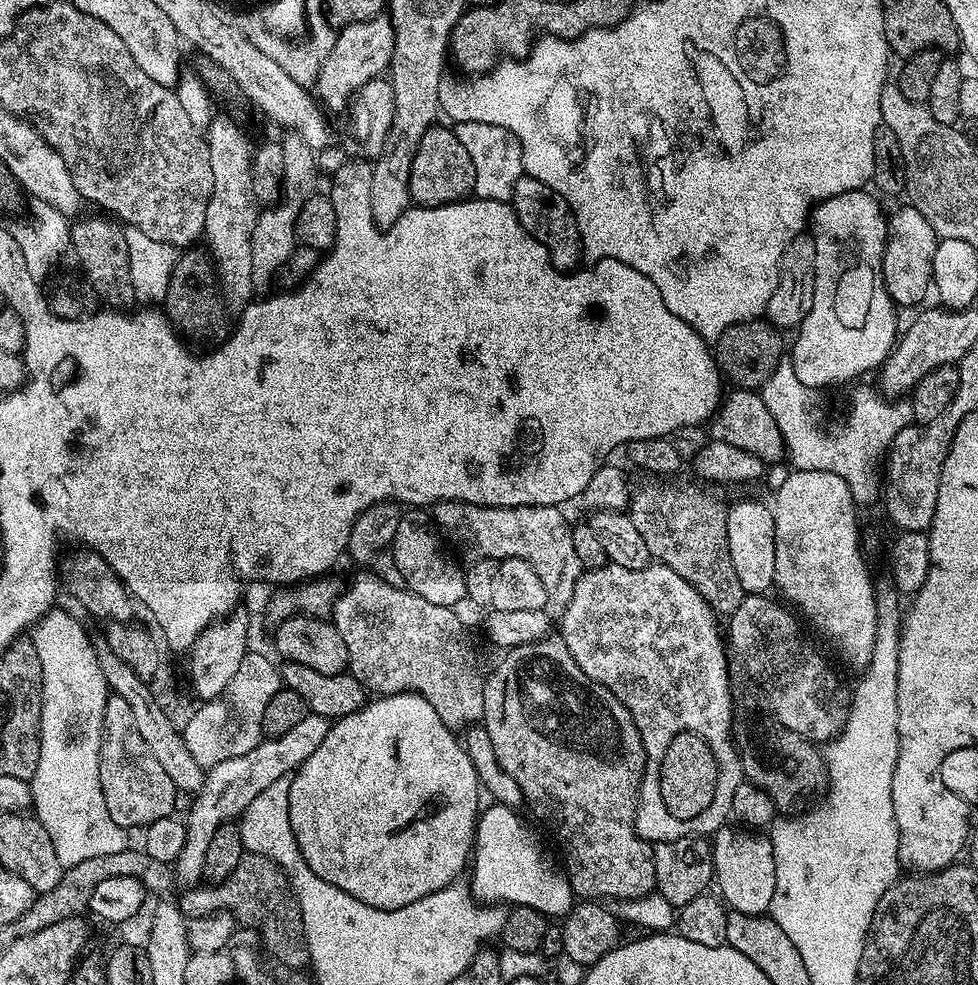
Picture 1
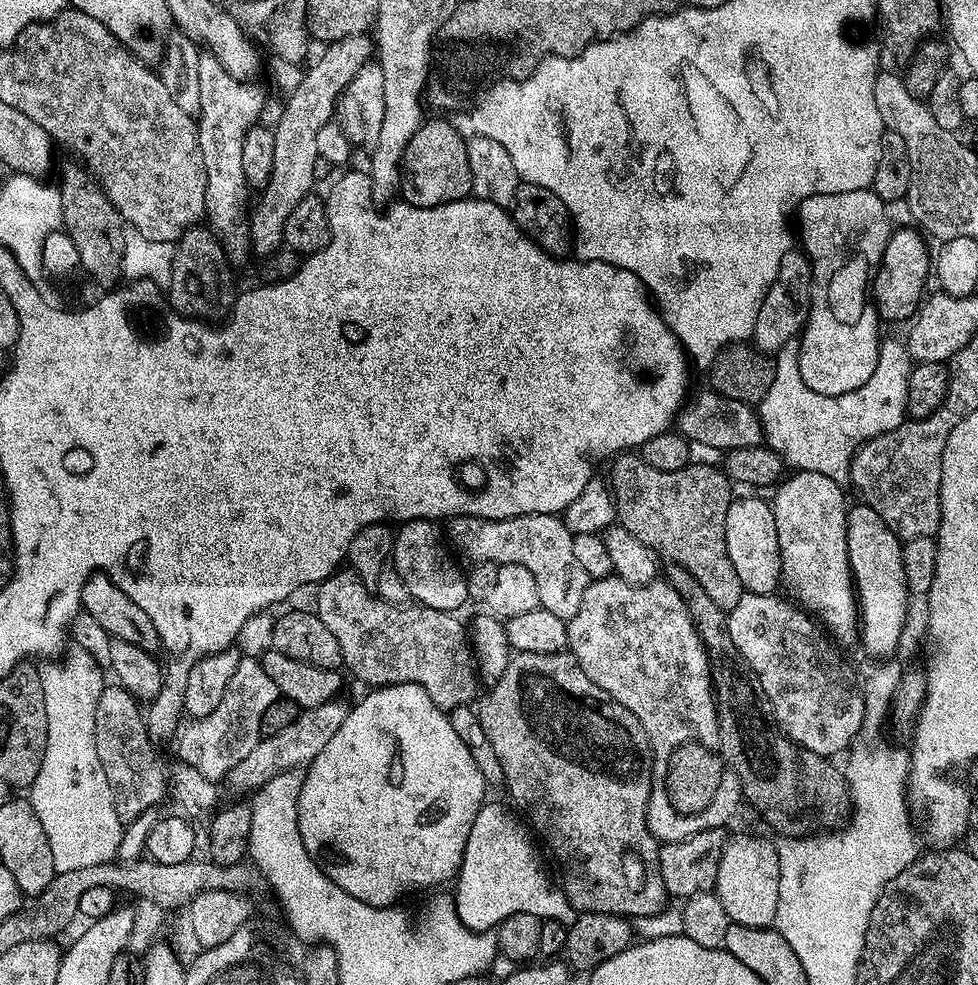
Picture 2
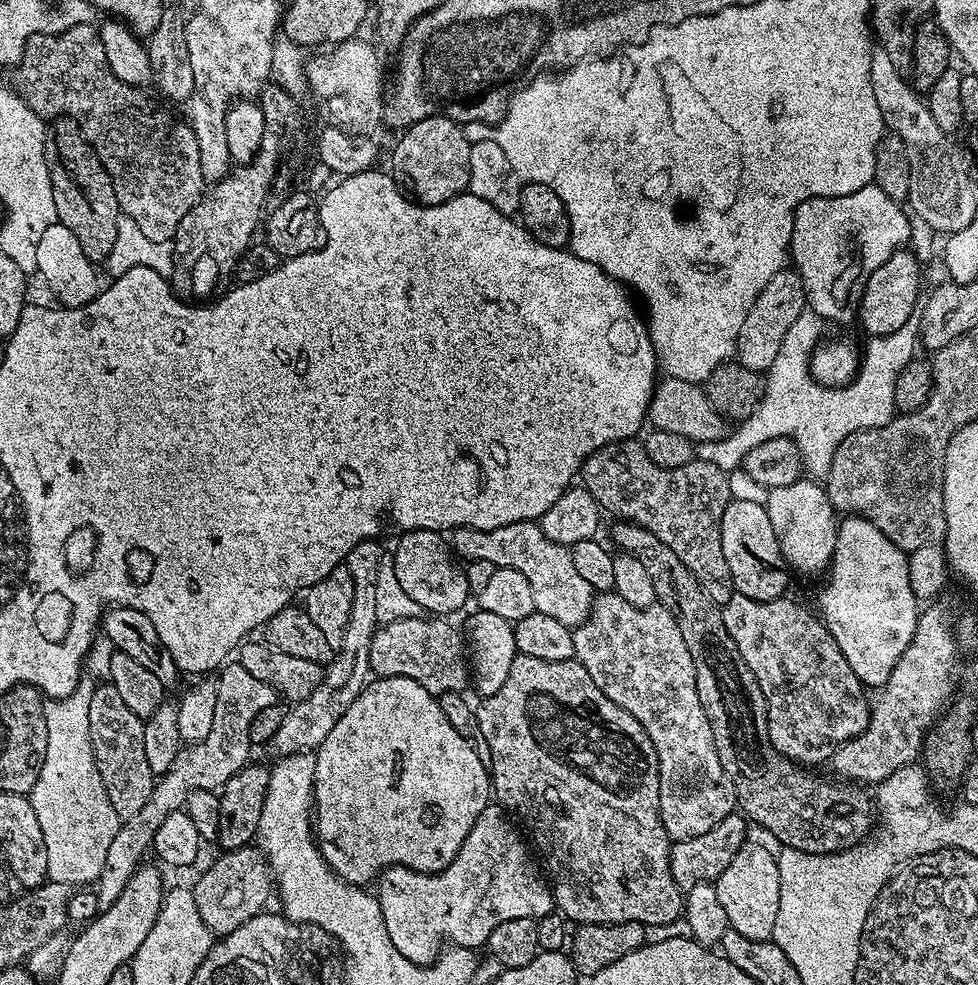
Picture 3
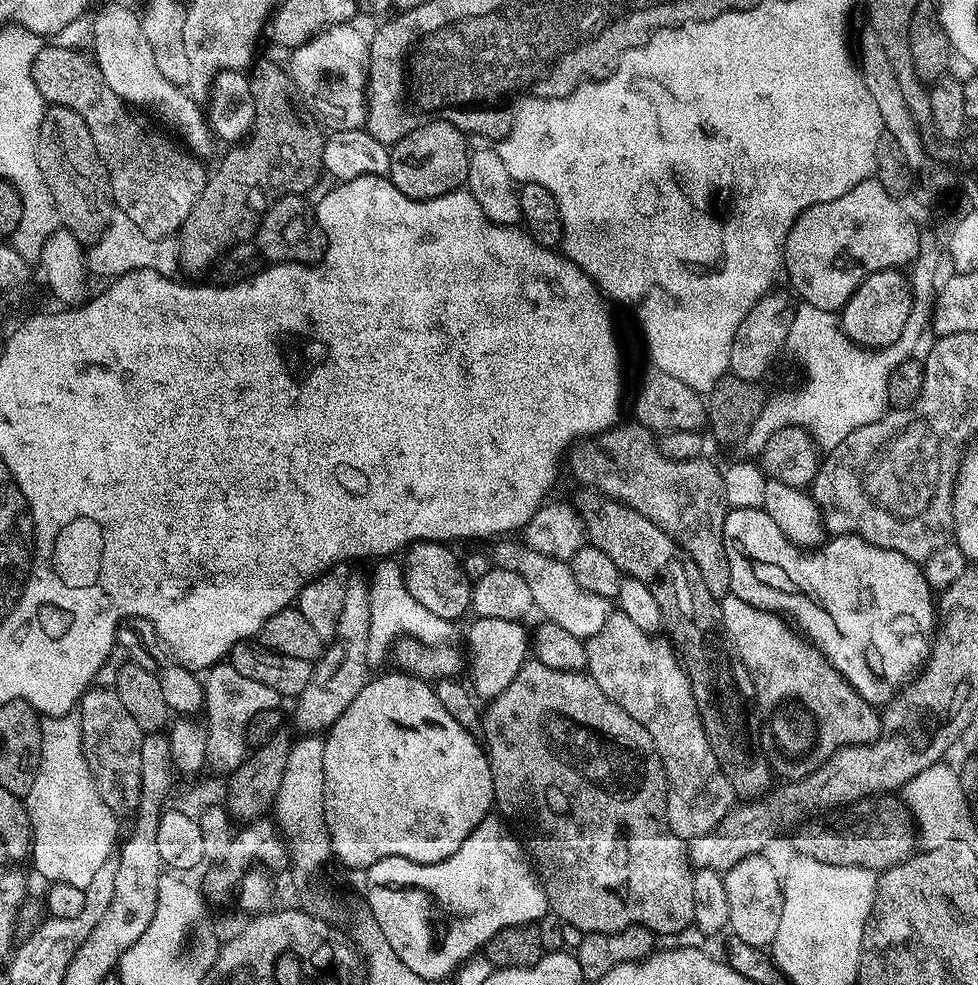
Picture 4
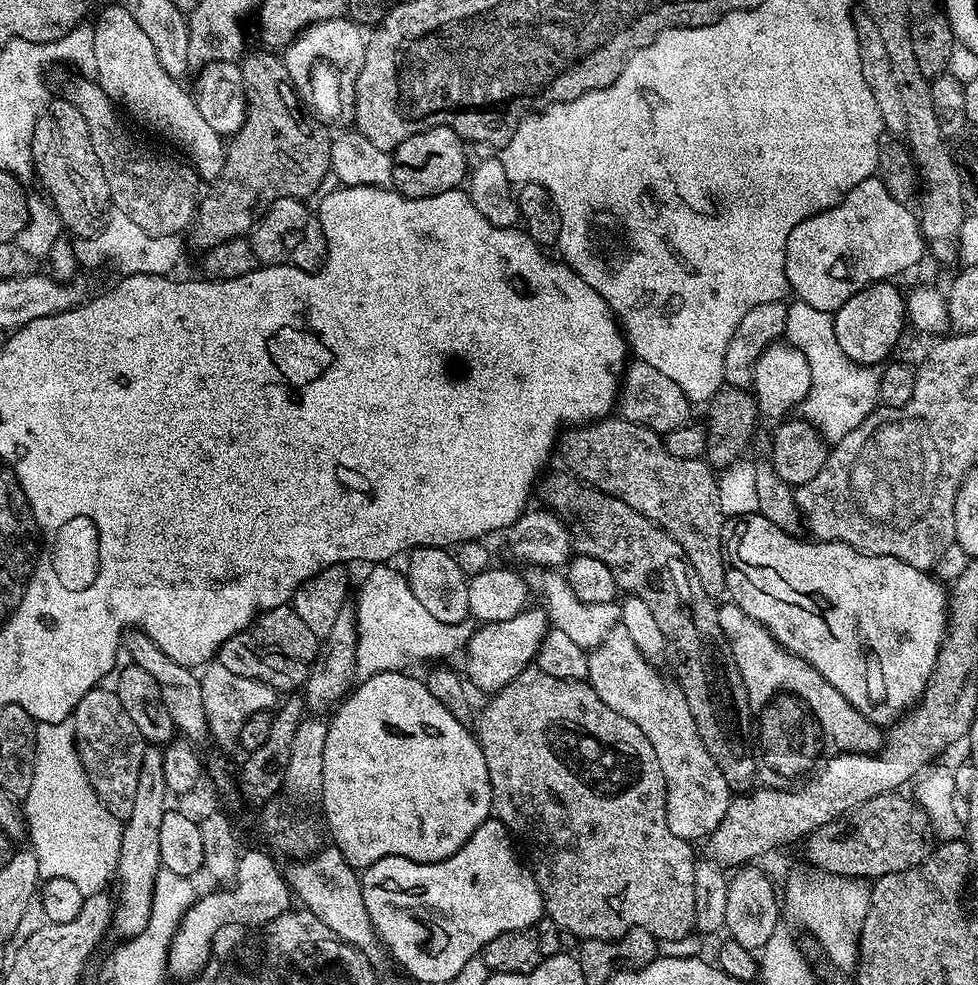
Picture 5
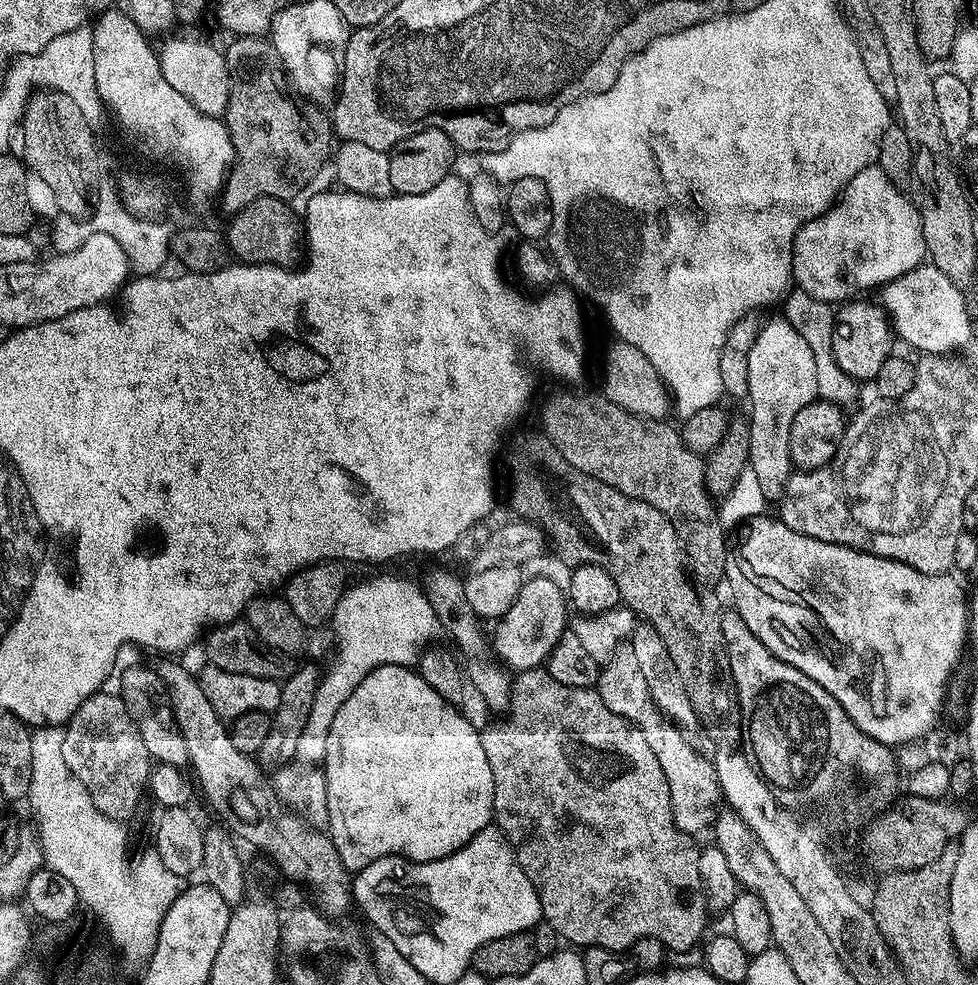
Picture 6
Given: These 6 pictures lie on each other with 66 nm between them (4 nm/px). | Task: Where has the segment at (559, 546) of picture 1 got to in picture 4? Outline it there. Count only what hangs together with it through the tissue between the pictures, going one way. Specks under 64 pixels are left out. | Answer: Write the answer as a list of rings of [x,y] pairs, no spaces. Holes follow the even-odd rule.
[[[500,538],[490,548],[493,565],[517,572],[526,578],[526,586],[530,586],[530,598],[535,611],[541,612],[543,619],[549,624],[563,626],[569,634],[581,638],[593,636],[602,628],[608,615],[614,611],[613,601],[604,596],[590,594],[590,590],[582,590],[578,582],[574,582],[571,567],[563,560],[555,560],[534,549],[527,542],[516,538]]]

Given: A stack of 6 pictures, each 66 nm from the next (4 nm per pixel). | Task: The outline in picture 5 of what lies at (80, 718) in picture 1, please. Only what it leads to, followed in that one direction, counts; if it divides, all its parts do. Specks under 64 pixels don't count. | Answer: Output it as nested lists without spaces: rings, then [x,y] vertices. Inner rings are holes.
[[[37,723],[34,782],[30,782],[30,790],[22,798],[22,807],[26,836],[29,841],[32,839],[30,847],[38,858],[41,877],[66,878],[86,894],[104,892],[107,889],[108,876],[110,880],[120,857],[122,824],[110,814],[110,810],[106,810],[106,806],[98,798],[84,764],[76,753],[76,731],[72,729],[71,723]]]

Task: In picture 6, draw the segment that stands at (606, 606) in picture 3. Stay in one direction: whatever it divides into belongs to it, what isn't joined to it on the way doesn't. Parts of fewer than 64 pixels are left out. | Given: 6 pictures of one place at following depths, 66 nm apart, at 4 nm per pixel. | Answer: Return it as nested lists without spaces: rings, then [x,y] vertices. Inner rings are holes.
[[[630,650],[618,653],[612,665],[601,671],[598,691],[602,702],[606,702],[614,714],[631,720],[642,730],[646,742],[650,742],[650,750],[654,750],[654,758],[658,758],[658,766],[662,766],[662,774],[666,774],[670,786],[670,806],[678,830],[697,834],[703,828],[711,829],[722,804],[713,761],[696,752],[695,746],[688,741],[691,739],[661,712],[650,694],[650,686],[646,686],[646,678],[642,678],[642,670],[638,670],[638,658],[634,658]]]

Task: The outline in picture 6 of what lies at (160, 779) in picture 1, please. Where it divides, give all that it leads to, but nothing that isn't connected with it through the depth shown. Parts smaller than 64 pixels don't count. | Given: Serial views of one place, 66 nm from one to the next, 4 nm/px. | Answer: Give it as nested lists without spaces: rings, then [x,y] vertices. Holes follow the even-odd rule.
[[[93,691],[64,728],[62,754],[66,757],[66,766],[86,786],[94,806],[106,818],[128,822],[140,799],[146,796],[148,773],[153,771],[154,760],[148,755],[146,743],[127,713],[123,698]]]

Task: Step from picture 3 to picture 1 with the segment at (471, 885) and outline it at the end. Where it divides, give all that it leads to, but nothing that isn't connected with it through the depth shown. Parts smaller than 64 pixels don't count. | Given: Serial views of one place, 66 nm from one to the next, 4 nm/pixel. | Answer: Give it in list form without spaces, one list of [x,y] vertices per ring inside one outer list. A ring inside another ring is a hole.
[[[495,802],[489,803],[489,805],[489,808],[487,805],[479,813],[476,822],[474,868],[476,864],[477,884],[474,884],[475,891],[477,893],[480,891],[482,895],[489,896],[489,901],[507,902],[512,906],[533,908],[549,918],[567,916],[574,903],[572,883],[569,882],[567,875],[559,867],[556,869],[552,865],[551,858],[544,853],[544,848],[536,841],[535,834],[516,817],[518,815],[517,809],[507,808],[504,804]]]

